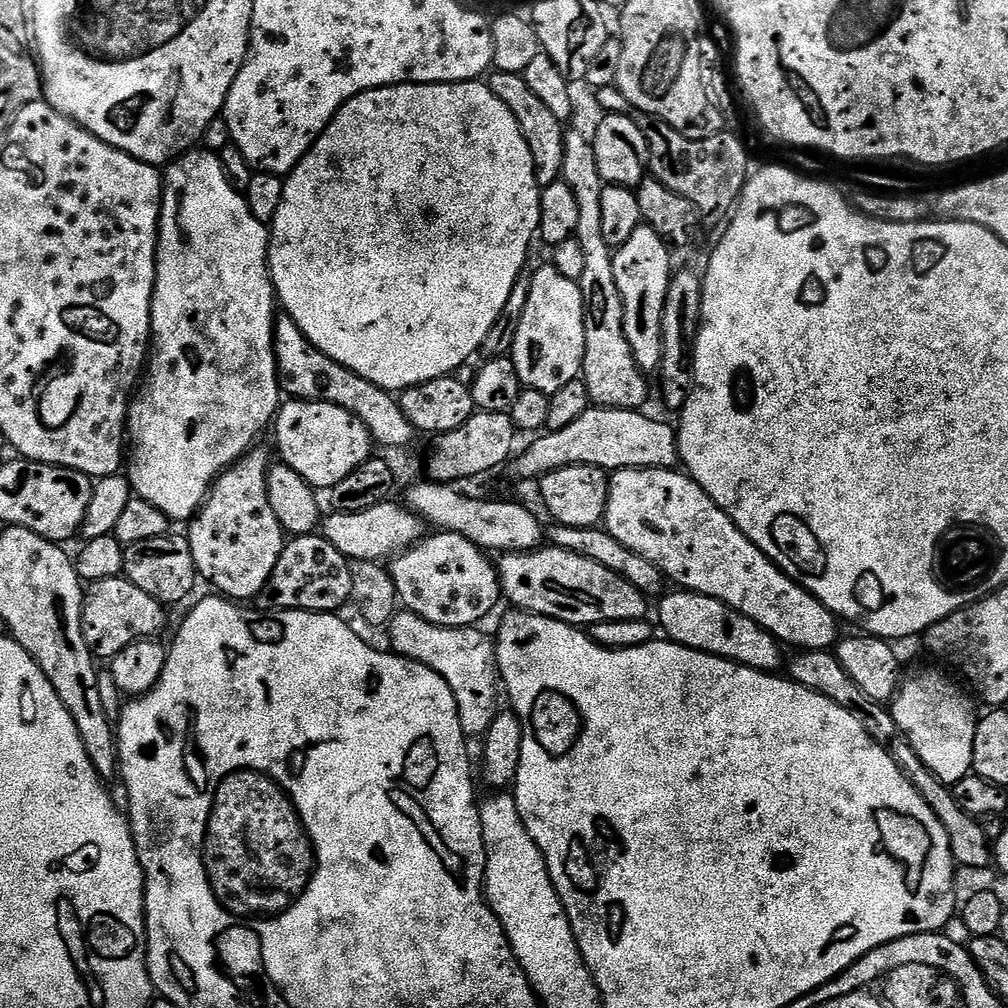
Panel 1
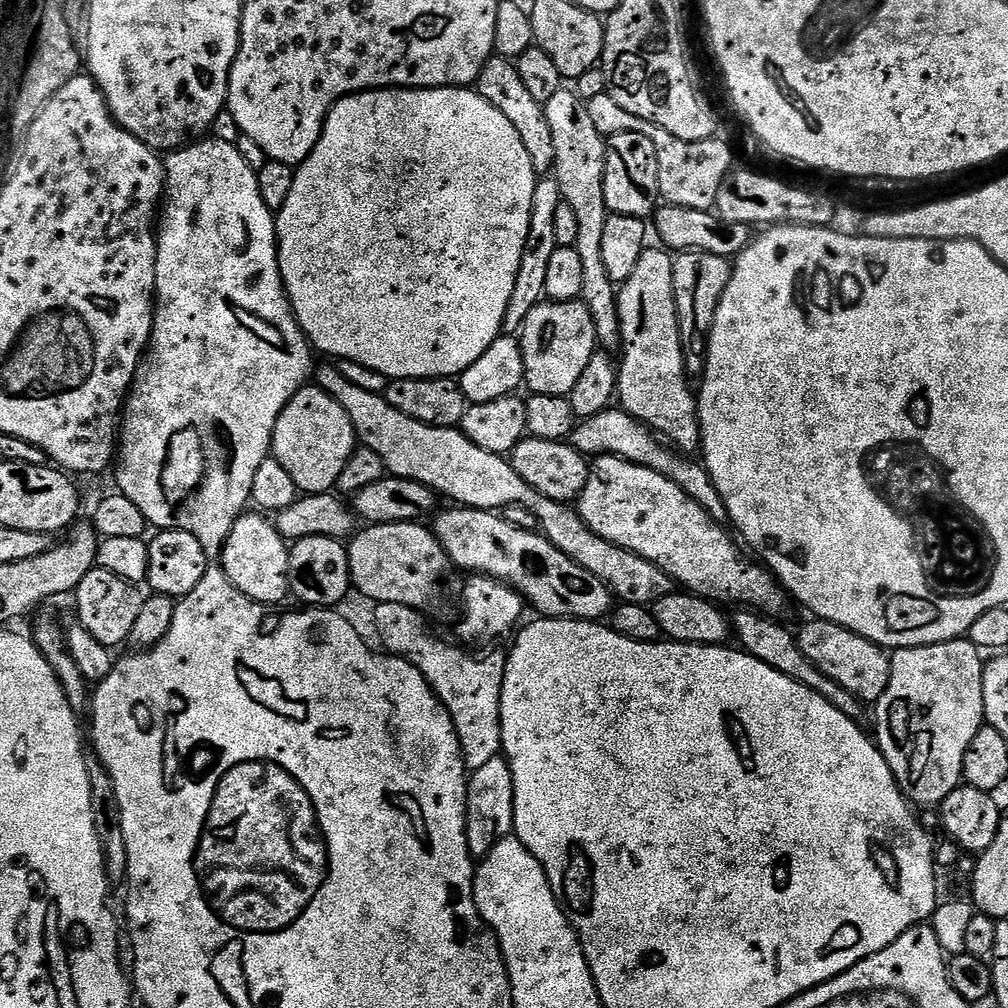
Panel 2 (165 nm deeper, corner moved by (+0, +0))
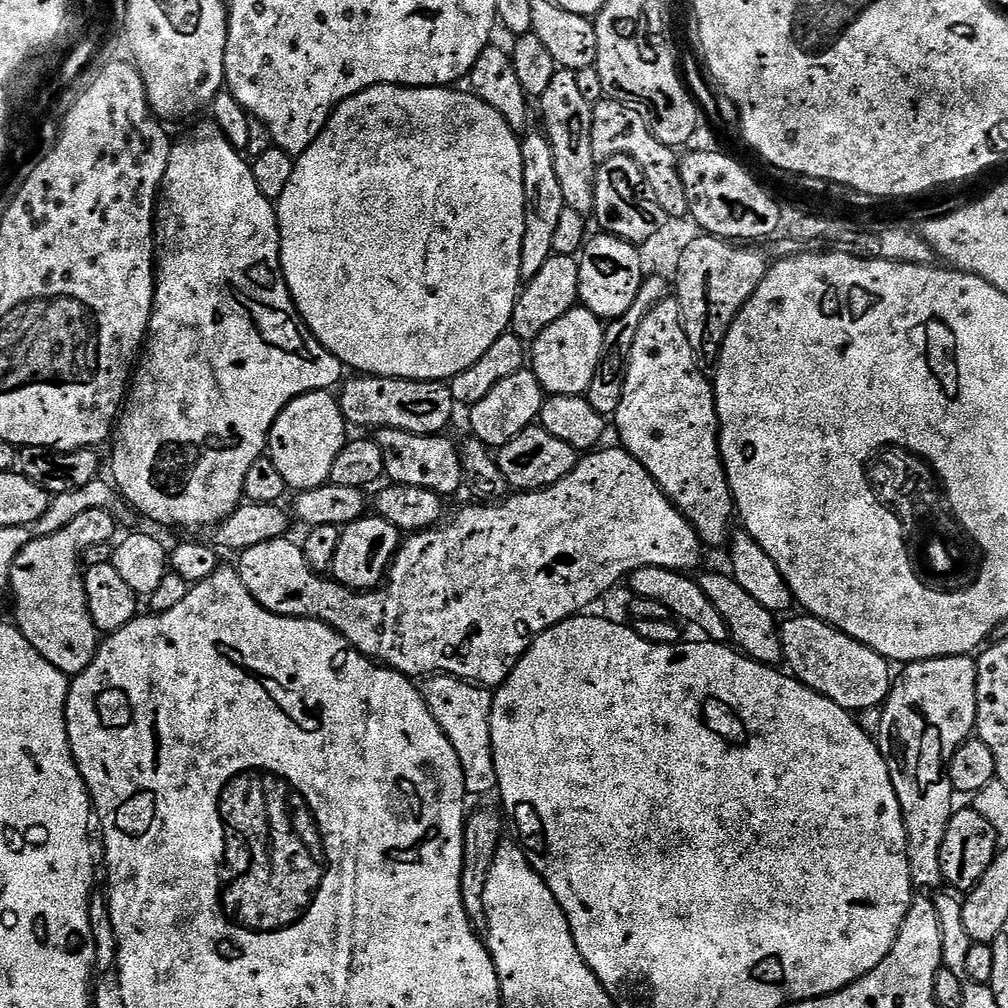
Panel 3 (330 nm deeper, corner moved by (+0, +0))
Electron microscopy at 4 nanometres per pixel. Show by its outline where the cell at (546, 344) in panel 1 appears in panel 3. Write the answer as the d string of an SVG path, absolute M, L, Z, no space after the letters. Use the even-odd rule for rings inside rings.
M582 306L571 308L558 322L550 322L530 344L530 370L548 396L583 396L606 351L605 325L600 317Z

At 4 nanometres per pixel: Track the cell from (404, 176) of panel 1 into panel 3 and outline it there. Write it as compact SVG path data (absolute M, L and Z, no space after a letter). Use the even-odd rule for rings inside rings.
M379 84L370 86L350 98L346 98L341 104L336 105L332 110L332 115L324 124L324 129L318 134L318 138L310 147L295 157L296 165L294 174L290 174L290 182L286 182L286 190L282 190L280 199L275 201L276 221L280 227L280 265L284 271L284 277L288 283L288 289L292 295L300 316L306 322L306 326L318 338L318 342L326 351L337 356L341 364L349 369L355 370L360 374L369 376L397 376L399 380L438 380L441 382L451 381L453 376L462 374L462 370L467 370L469 366L474 366L486 350L503 332L509 331L514 314L516 298L520 295L522 281L520 278L520 263L522 262L522 234L526 230L524 221L524 187L522 186L522 143L521 137L513 132L512 127L486 102L482 102L477 96L472 95L471 91L455 92L457 89L452 86L443 88L404 88L401 84Z

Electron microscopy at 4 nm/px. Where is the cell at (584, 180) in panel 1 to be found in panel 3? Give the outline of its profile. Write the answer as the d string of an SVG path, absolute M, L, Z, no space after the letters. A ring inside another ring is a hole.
M569 68L556 71L546 94L538 98L540 116L544 119L543 131L554 150L554 171L558 174L558 183L562 186L564 207L578 210L585 218L596 211L596 169L598 158L594 154L594 146L590 142L590 126L592 125L592 105L582 98L578 90L576 73Z

